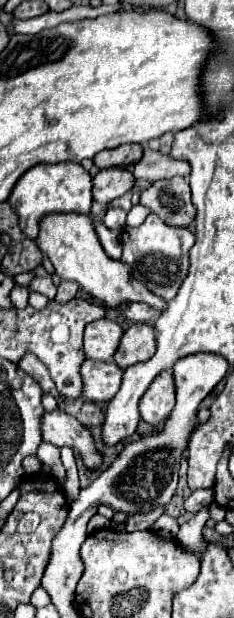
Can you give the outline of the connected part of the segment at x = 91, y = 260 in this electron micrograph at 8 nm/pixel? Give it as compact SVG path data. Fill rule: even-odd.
M48 214L40 224L40 234L36 238L36 244L40 250L50 258L54 264L54 272L62 280L76 282L90 298L100 302L106 308L120 308L130 302L146 302L150 306L156 306L156 310L162 312L166 302L162 298L156 298L148 288L144 288L142 282L136 282L132 278L132 266L126 266L120 260L112 260L108 254L104 254L94 224L84 214Z

